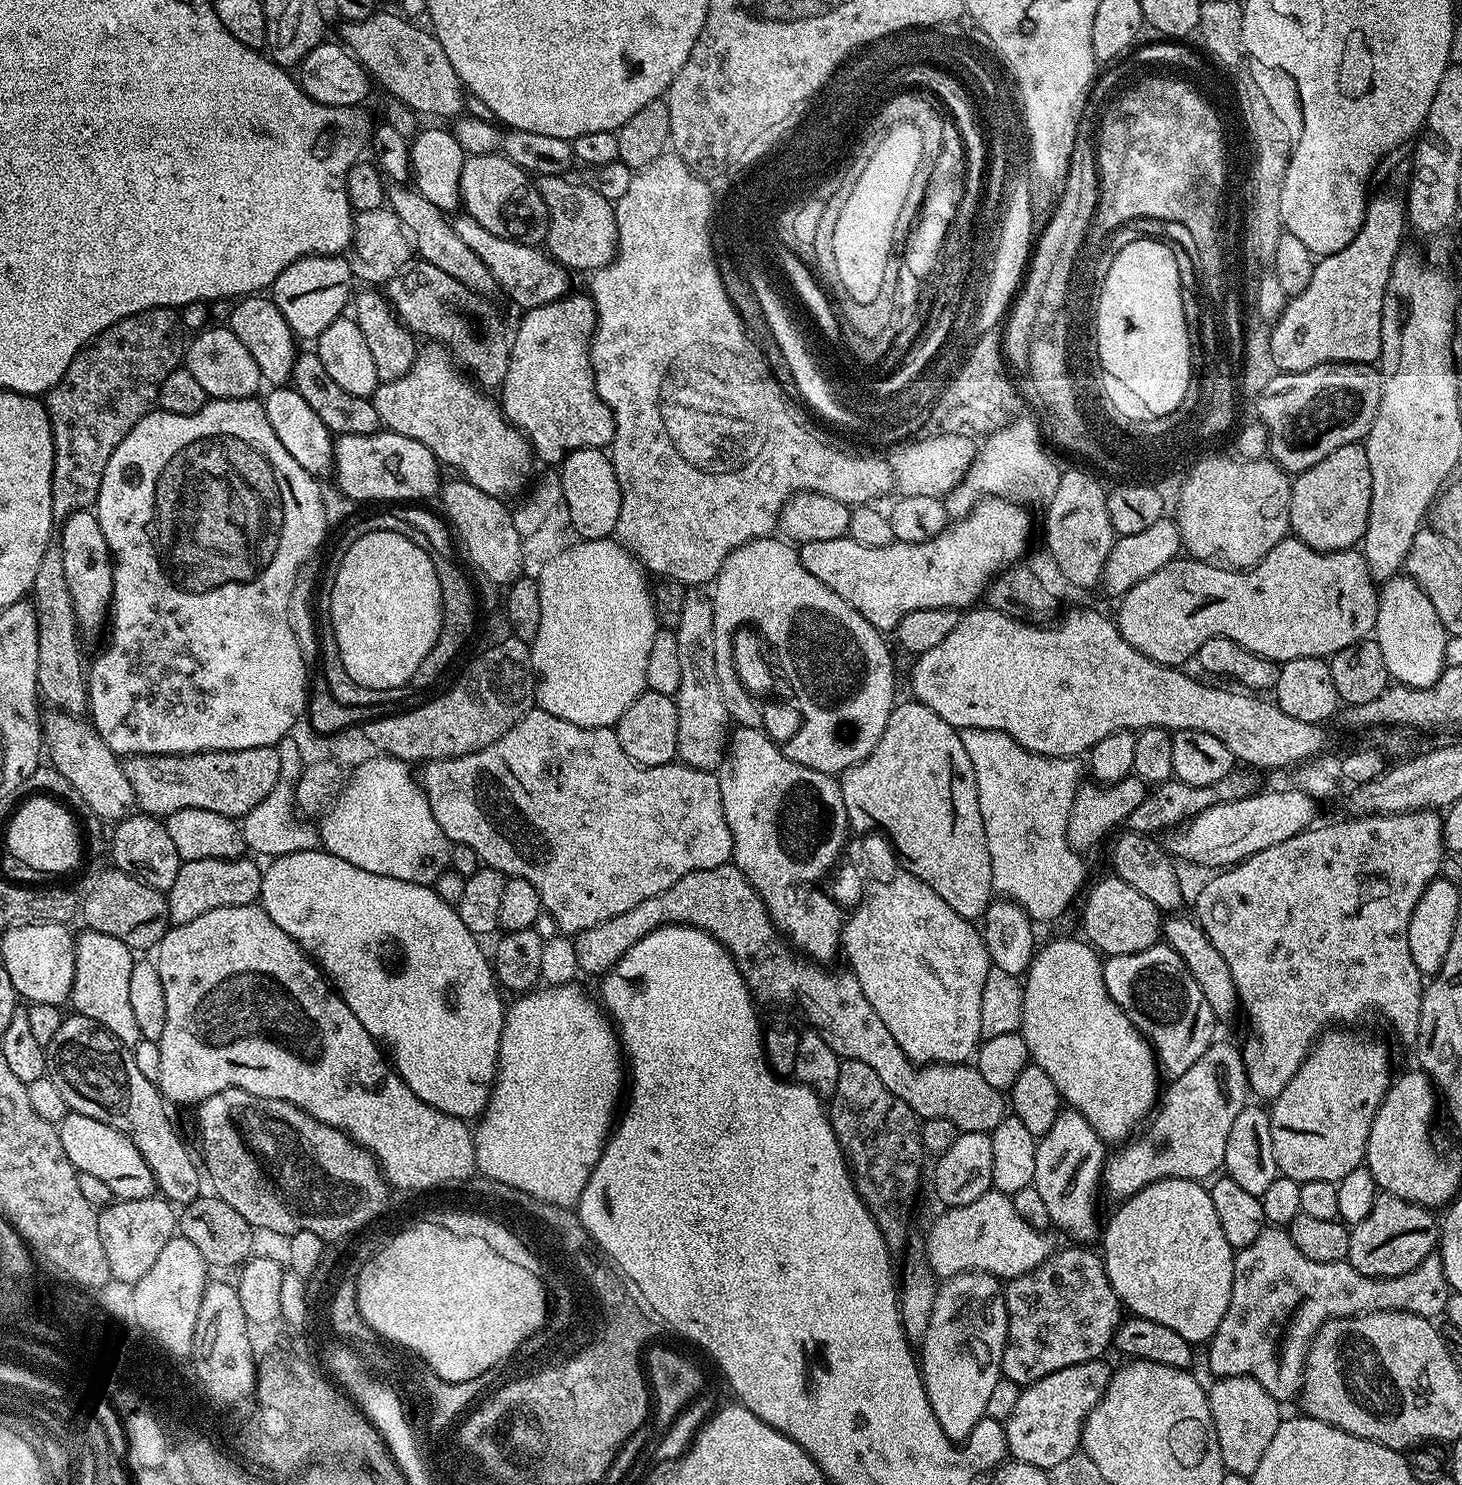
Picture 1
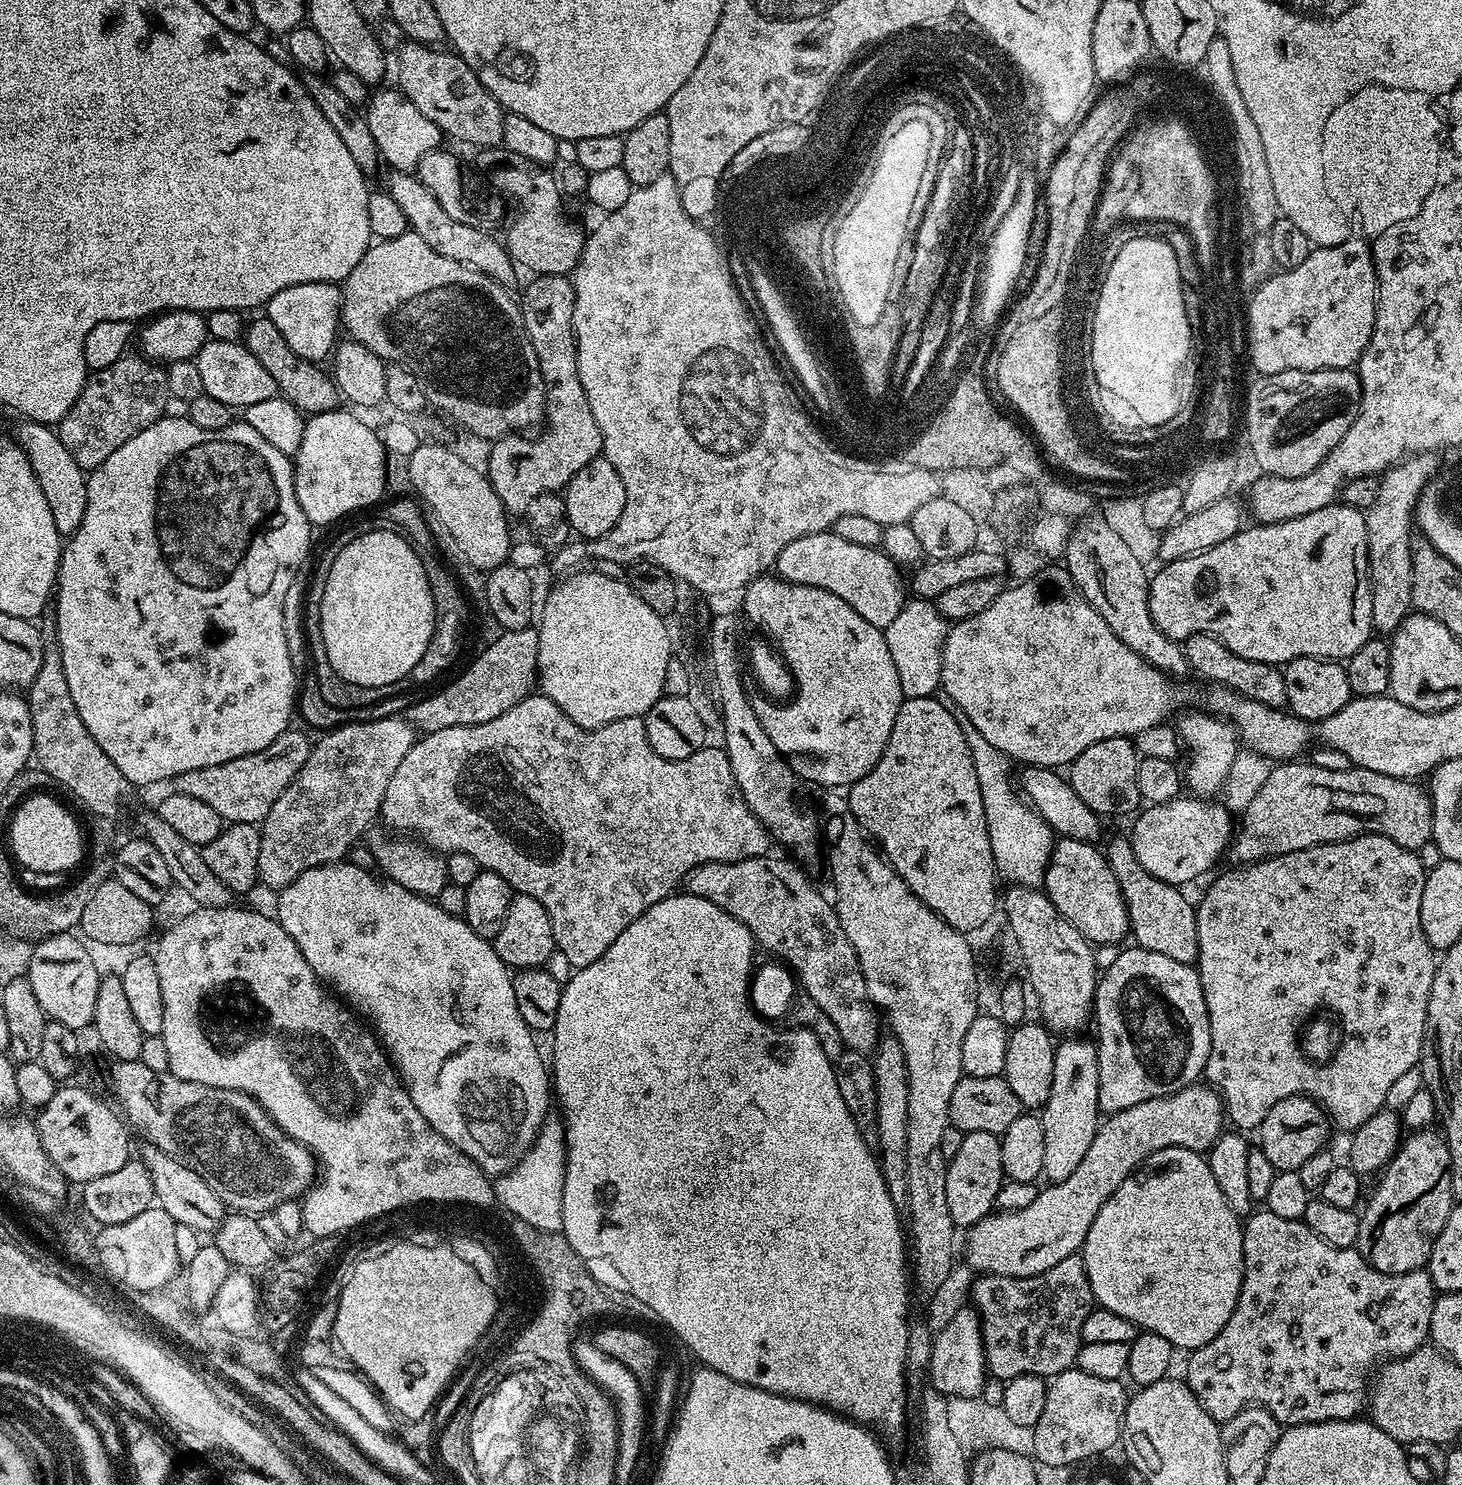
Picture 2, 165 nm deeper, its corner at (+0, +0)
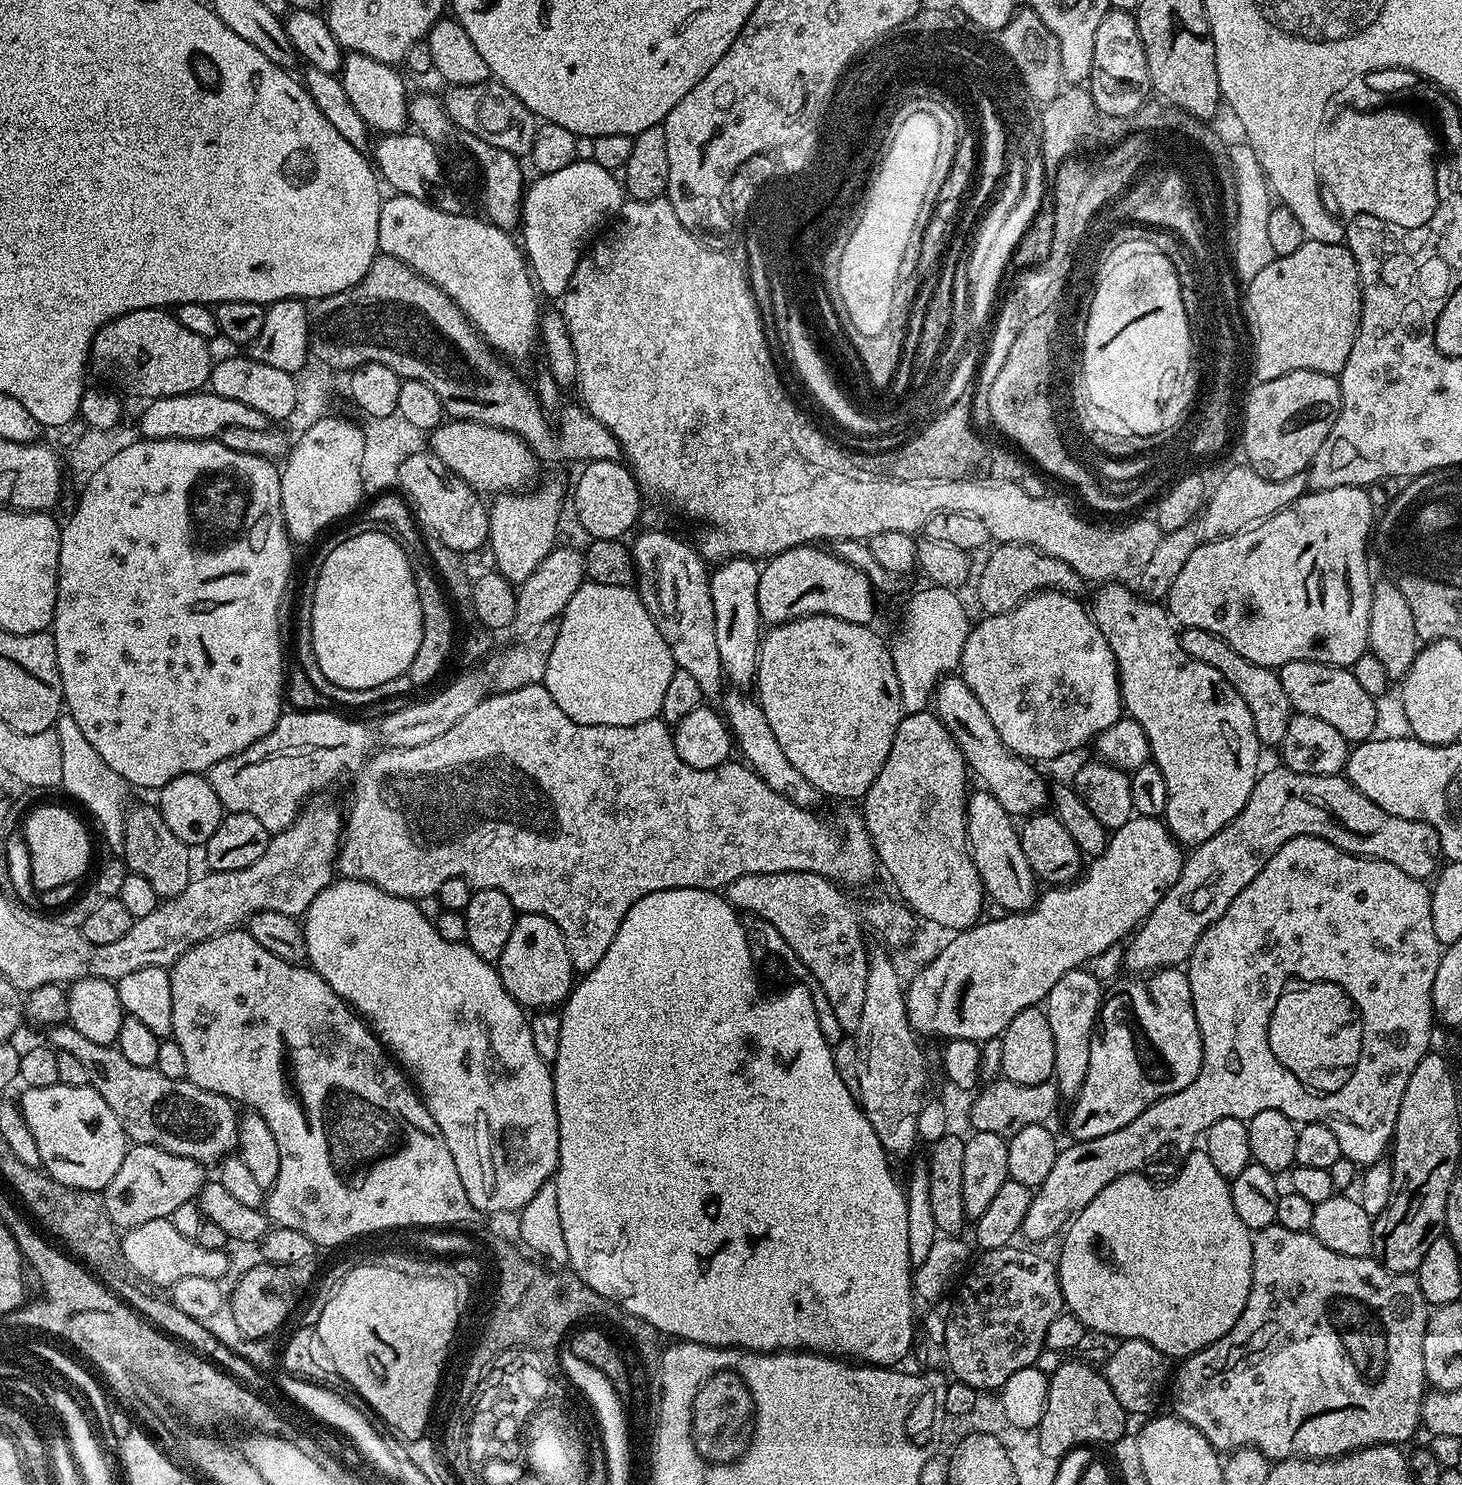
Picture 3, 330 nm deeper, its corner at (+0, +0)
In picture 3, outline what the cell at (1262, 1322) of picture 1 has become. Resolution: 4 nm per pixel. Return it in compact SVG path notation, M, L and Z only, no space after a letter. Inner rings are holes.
M1275 1223L1265 1228L1259 1229L1252 1238L1252 1285L1250 1286L1250 1294L1246 1298L1246 1306L1242 1310L1242 1314L1238 1318L1238 1322L1234 1322L1232 1329L1224 1335L1218 1342L1214 1342L1209 1348L1203 1348L1202 1351L1194 1353L1192 1356L1183 1357L1180 1369L1178 1367L1174 1372L1174 1382L1171 1385L1172 1404L1175 1415L1180 1419L1190 1422L1190 1426L1195 1428L1212 1443L1221 1453L1227 1454L1237 1448L1257 1448L1263 1456L1267 1456L1269 1461L1290 1460L1293 1458L1307 1458L1310 1460L1334 1460L1337 1456L1347 1456L1350 1452L1357 1452L1360 1448L1369 1448L1372 1444L1395 1444L1404 1446L1404 1443L1415 1434L1421 1431L1422 1421L1420 1418L1420 1405L1424 1402L1426 1395L1426 1381L1424 1378L1424 1359L1422 1358L1422 1338L1426 1334L1426 1326L1428 1325L1428 1313L1430 1306L1426 1302L1426 1298L1420 1289L1420 1283L1416 1281L1415 1275L1407 1272L1391 1272L1380 1265L1379 1260L1366 1256L1347 1256L1346 1254L1334 1254L1334 1250L1326 1250L1326 1246L1322 1246L1322 1242L1318 1242L1318 1238L1313 1236L1311 1231L1299 1232L1298 1230L1286 1230L1286 1226Z

